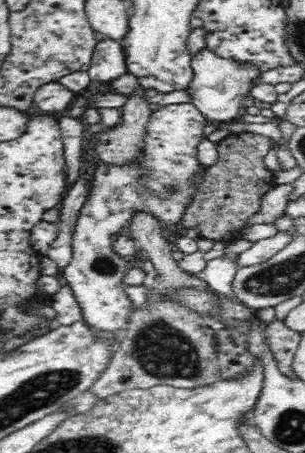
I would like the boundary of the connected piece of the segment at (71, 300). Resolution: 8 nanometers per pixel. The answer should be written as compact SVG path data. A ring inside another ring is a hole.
M64 282L57 292L51 296L49 305L55 309L56 314L55 319L48 318L47 329L49 329L49 332L61 325L71 325L83 320L81 307L79 307L71 287Z

